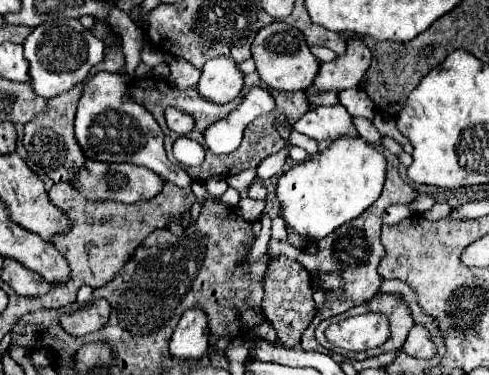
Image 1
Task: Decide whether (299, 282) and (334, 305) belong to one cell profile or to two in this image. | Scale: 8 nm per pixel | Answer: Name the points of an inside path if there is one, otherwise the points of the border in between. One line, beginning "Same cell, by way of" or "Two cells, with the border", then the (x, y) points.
Two cells, with the border (298, 261), (306, 268), (306, 271), (308, 271), (308, 273), (311, 276)

